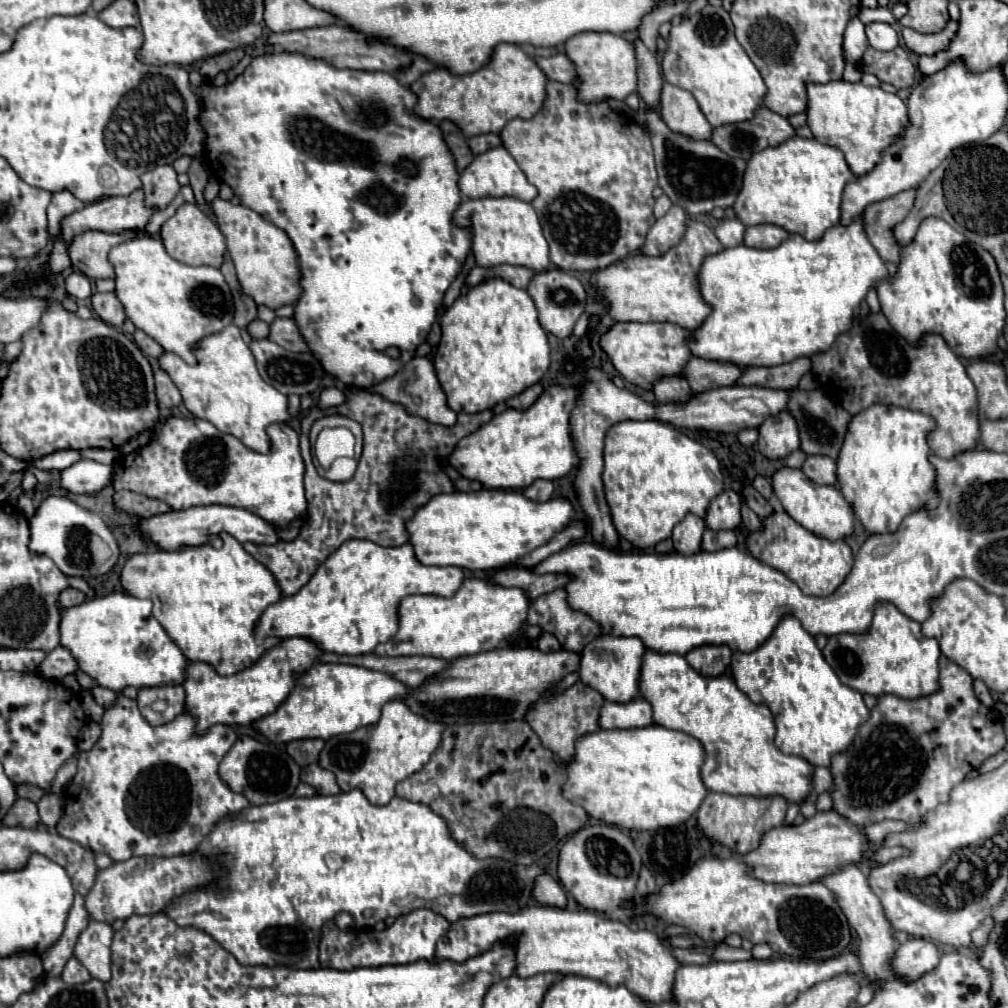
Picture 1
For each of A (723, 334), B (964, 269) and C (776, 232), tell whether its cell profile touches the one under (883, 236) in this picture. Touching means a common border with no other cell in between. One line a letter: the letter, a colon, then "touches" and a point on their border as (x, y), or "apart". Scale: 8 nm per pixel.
A: touches (869, 240)
B: touches (899, 254)
C: apart

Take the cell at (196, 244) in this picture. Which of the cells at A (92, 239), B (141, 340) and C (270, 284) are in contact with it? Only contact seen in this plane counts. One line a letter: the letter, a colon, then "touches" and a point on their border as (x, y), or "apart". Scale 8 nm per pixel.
A: apart
B: apart
C: touches (223, 235)

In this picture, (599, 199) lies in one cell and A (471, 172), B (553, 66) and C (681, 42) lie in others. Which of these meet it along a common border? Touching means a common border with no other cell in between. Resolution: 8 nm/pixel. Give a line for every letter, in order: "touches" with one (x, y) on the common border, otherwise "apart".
A: touches (521, 170)
B: touches (560, 82)
C: apart

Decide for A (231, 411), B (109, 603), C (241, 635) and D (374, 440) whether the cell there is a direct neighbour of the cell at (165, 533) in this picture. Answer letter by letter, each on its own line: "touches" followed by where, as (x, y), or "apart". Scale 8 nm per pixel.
A: apart
B: apart
C: touches (203, 543)
D: touches (261, 544)

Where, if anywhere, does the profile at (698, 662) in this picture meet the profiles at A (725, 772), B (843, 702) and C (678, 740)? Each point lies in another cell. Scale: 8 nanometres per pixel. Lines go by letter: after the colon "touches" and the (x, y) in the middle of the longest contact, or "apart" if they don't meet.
A: touches (699, 671)
B: touches (730, 661)
C: apart

